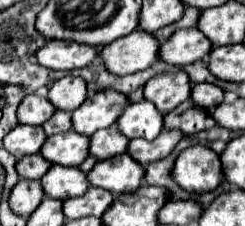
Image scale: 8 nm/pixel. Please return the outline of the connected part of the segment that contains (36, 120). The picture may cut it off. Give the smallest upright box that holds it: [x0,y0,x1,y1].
[18,95,56,125]

